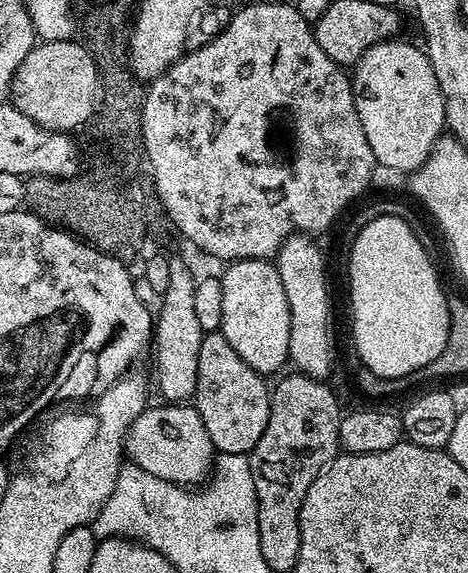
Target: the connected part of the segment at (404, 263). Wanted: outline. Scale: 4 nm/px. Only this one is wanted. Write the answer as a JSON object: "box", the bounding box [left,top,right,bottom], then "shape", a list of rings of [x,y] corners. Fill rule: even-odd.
{"box":[348,216,450,379],"shape":[[[380,216],[368,221],[360,230],[360,235],[356,237],[355,243],[348,248],[348,254],[350,254],[350,315],[354,318],[354,347],[358,350],[359,357],[362,358],[361,366],[372,372],[373,375],[399,379],[408,373],[424,369],[429,363],[436,361],[436,357],[440,357],[440,353],[448,341],[448,333],[450,332],[450,310],[446,304],[448,295],[447,292],[442,292],[438,271],[434,268],[434,263],[430,260],[426,249],[428,249],[427,244],[418,240],[415,233],[412,233],[412,229],[398,216]]]}

